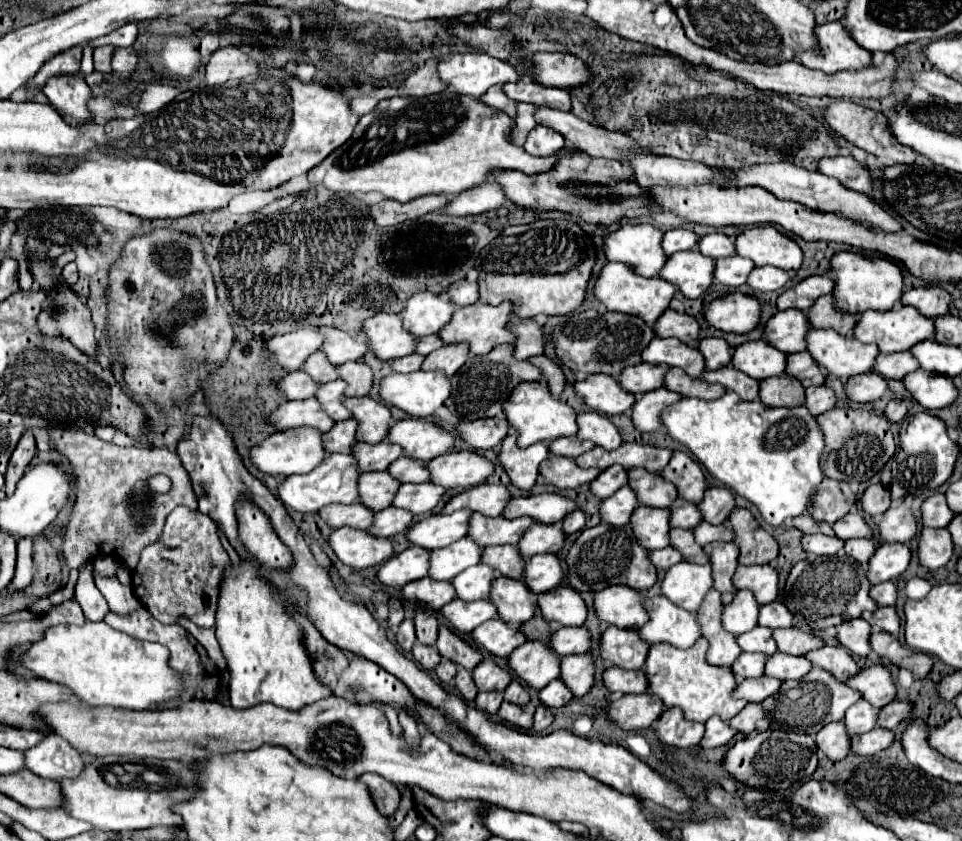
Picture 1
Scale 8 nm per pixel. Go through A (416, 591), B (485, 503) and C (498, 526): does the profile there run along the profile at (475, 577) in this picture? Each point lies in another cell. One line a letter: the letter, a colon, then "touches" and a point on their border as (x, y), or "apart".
A: touches (453, 589)
B: apart
C: apart

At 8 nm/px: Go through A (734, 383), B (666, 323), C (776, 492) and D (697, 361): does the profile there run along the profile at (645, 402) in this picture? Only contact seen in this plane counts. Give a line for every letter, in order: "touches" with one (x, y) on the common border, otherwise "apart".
A: apart
B: apart
C: touches (665, 407)
D: apart

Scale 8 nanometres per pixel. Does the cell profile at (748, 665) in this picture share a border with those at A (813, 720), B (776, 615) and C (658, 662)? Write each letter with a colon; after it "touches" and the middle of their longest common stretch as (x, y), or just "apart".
A: apart
B: apart
C: touches (733, 674)

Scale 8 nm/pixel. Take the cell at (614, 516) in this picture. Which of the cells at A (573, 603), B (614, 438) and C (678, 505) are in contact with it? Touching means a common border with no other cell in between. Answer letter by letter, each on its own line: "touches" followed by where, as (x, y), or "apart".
A: apart
B: apart
C: apart

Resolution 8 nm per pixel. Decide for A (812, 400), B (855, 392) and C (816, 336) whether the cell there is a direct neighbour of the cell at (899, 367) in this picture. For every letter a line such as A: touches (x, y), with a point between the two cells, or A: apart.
A: apart
B: touches (879, 374)
C: touches (874, 361)

